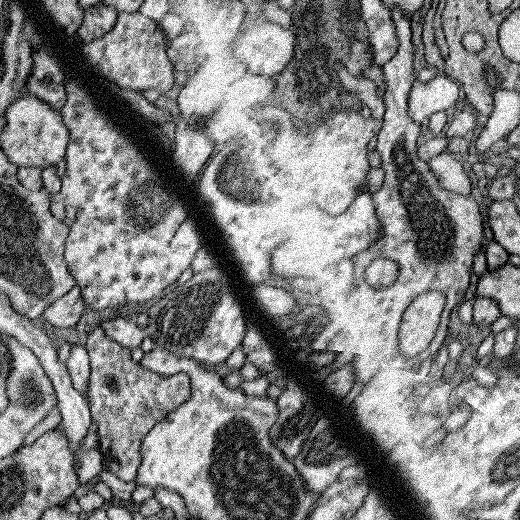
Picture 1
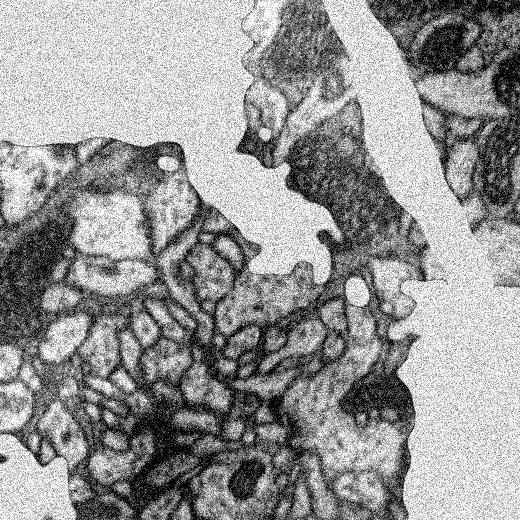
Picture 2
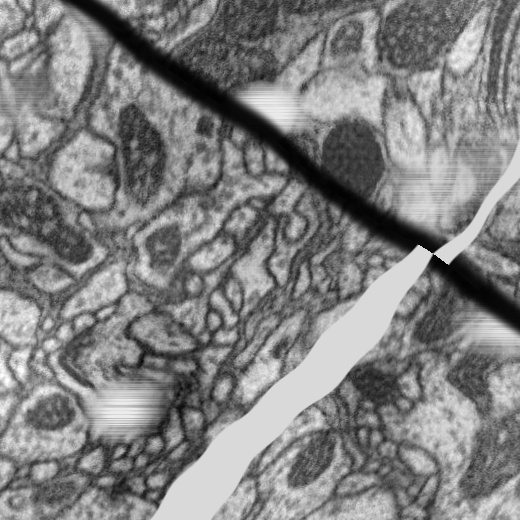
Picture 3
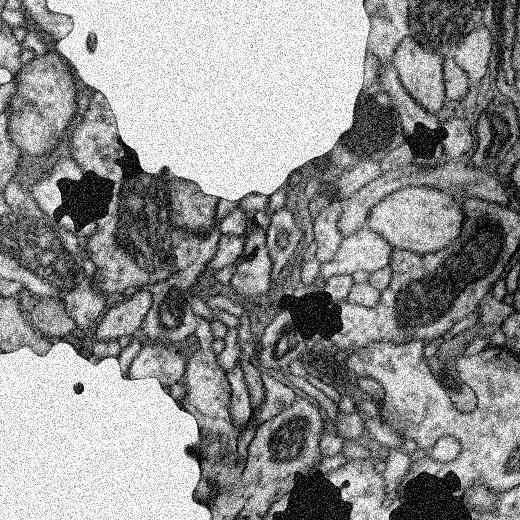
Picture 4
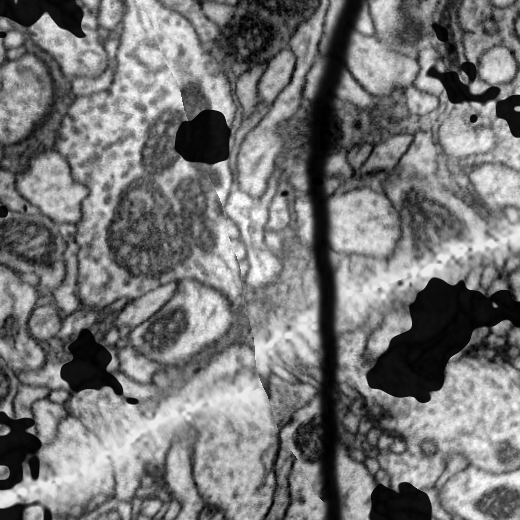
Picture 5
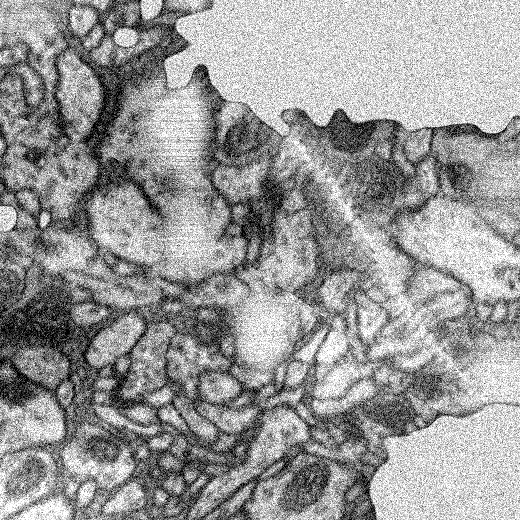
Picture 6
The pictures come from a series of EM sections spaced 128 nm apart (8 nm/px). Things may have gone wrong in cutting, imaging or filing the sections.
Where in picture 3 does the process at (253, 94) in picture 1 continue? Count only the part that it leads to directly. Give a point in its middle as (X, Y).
(335, 94)

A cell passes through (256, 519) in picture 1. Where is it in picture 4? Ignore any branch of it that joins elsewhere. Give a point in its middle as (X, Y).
(211, 429)

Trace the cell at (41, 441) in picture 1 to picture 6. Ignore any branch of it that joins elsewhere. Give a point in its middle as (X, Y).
(92, 454)

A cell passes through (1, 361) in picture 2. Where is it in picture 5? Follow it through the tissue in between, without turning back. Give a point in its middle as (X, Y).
(2, 308)

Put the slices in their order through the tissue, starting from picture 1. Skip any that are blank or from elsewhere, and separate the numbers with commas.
1, 5, 4, 3, 6, 2

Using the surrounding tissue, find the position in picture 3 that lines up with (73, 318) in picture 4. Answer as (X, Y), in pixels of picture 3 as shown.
(59, 279)

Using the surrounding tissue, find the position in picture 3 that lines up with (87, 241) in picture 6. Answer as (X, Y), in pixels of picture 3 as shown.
(65, 205)

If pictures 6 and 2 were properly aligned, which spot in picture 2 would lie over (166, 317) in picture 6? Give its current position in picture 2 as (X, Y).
(129, 304)

